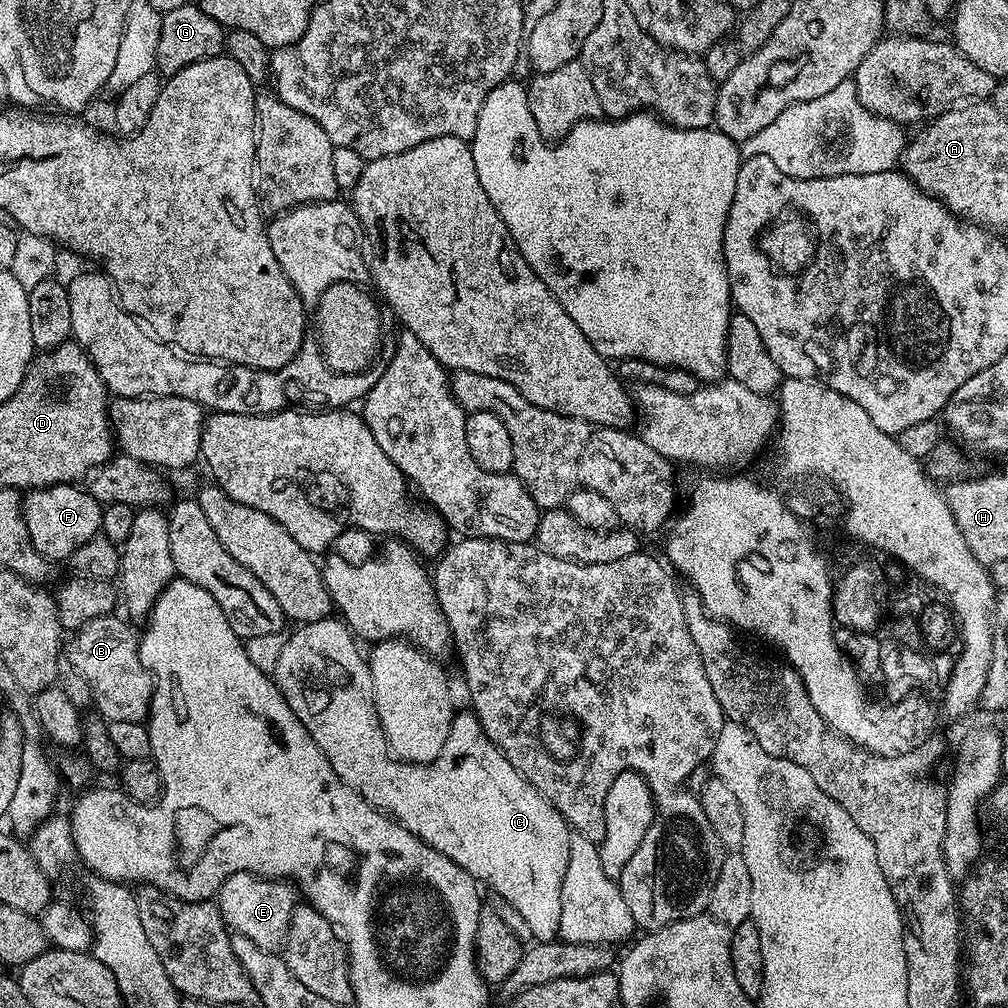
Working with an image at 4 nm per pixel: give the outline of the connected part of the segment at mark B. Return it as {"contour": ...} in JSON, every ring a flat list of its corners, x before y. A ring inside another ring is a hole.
{"contour":[[113,614,94,618,85,628,79,629,66,648,70,662,90,682,95,711,105,720,114,722,145,723,152,708,152,673,140,657,140,641,132,633,133,625,127,619,119,620],[69,647,69,648,68,648]]}

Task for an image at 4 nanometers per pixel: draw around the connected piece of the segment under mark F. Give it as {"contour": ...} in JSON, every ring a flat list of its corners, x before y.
{"contour":[[75,483,55,484,49,488,33,488,23,497,22,507,26,530,30,534,32,545,50,562,67,561,74,554,74,550,82,546,82,542,90,542,90,538,94,538,101,531,102,505,100,501,92,497,91,491,84,489,83,492]]}

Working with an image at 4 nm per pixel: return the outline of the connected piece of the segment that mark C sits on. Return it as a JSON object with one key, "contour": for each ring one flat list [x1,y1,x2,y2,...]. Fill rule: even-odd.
{"contour":[[325,618,318,622,299,625,295,630,297,632,292,637,289,635,285,639,282,646,282,654,278,657,278,666,274,673,276,686,279,692,286,698,290,710,294,710,294,714,298,714,298,722,302,722,302,726,306,726,310,738,314,738,314,742,318,742,322,754,326,754,330,766,334,766,334,770,338,776,347,784,352,785,361,796,365,796,374,807,380,809,382,812,387,812,392,819,398,821,406,830,410,830,414,835,419,836,421,840,425,840,434,850,446,854,446,858,450,858,455,864,465,868,471,874,473,880,479,882,481,885,489,884,492,887,490,888,491,891,500,895,506,902,512,905,514,910,522,916,526,925,530,926,530,936,533,941,556,940,562,916,562,882,566,878,566,866,570,862,570,838,573,835,564,815,553,804,550,804,548,799,542,796,537,788,533,788,521,776,520,771,516,769,516,765,510,763,504,757,503,752,496,749,494,742,490,742,490,738,482,730,476,713,471,710,457,711,453,715,452,729,446,738,446,746,442,746,444,756,440,756,440,764,436,764,432,768,407,768,405,764,400,763,395,756,390,754,390,749,386,742,386,734,382,730,380,719,376,713,372,675,368,669,365,653,360,653,359,646,361,647,361,645,358,643,352,629,344,623,343,619]]}

